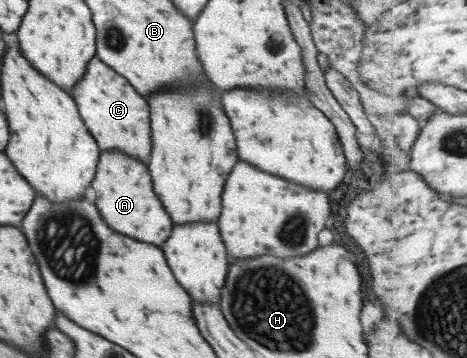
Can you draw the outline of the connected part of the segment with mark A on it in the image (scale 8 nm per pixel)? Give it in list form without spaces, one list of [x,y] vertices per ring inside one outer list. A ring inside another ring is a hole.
[[[118,149],[99,152],[90,189],[94,191],[93,203],[96,205],[96,211],[114,233],[120,233],[133,241],[156,245],[158,248],[168,239],[173,224],[152,189],[152,181],[144,162],[132,159],[120,153]]]

